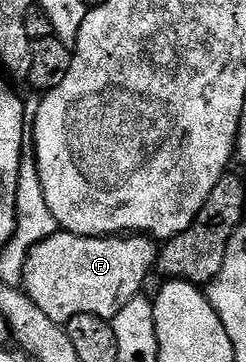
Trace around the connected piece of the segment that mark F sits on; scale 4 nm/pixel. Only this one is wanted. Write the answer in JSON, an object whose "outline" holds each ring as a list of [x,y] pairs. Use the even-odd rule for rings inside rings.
{"outline":[[[59,231],[27,255],[21,285],[39,311],[58,323],[84,313],[112,319],[144,290],[141,288],[149,272],[154,272],[158,252],[158,246],[144,235],[80,237]]]}

